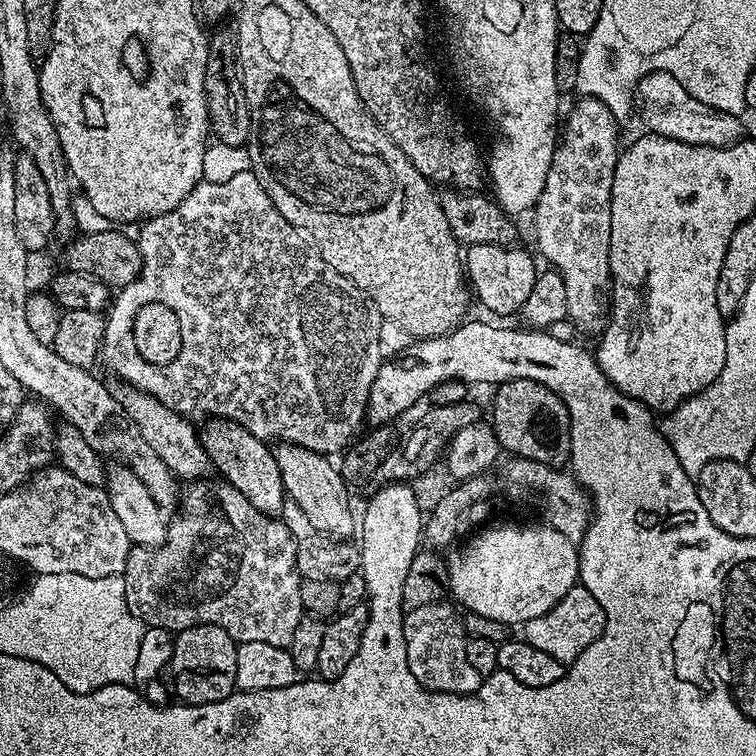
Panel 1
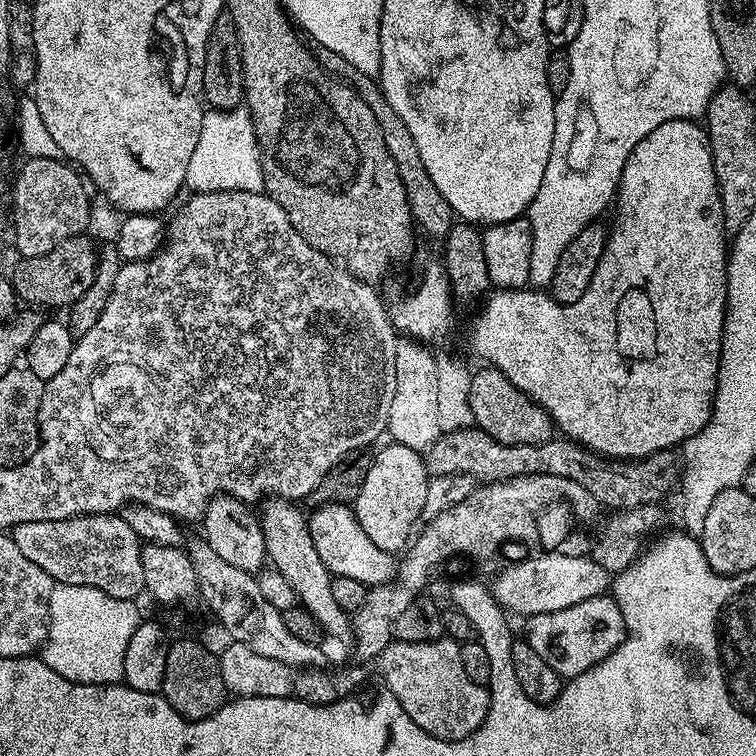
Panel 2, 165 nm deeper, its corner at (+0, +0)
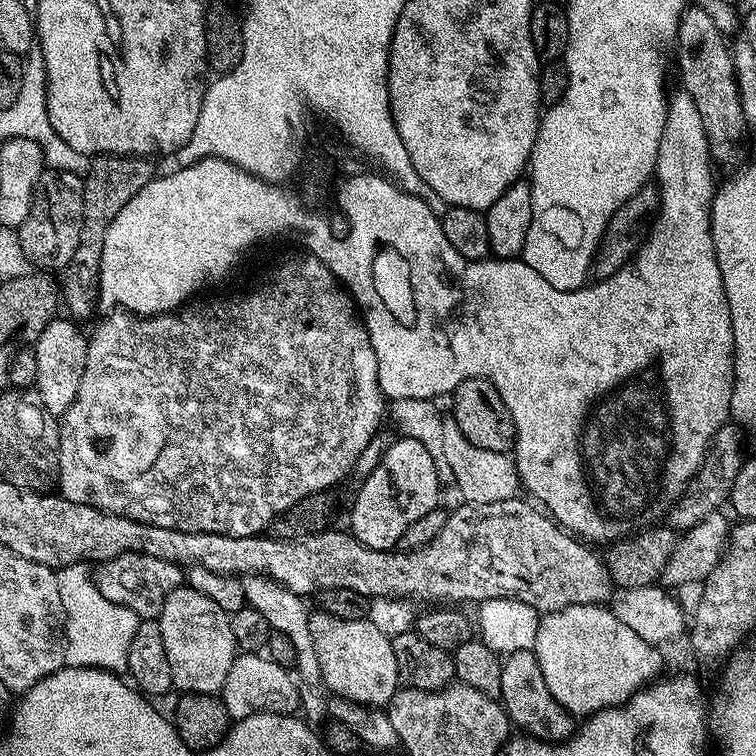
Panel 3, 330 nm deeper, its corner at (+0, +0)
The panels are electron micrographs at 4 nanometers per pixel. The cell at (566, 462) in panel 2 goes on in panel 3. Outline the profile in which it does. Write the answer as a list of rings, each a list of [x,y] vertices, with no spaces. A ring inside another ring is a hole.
[[[729,422],[723,428],[719,428],[714,434],[714,438],[708,443],[708,452],[700,463],[700,469],[688,483],[686,491],[676,501],[675,508],[668,513],[667,527],[673,530],[693,528],[696,524],[703,524],[708,515],[721,511],[729,503],[734,478],[738,478],[738,470],[746,459],[744,440],[746,441],[745,433],[735,423]]]

